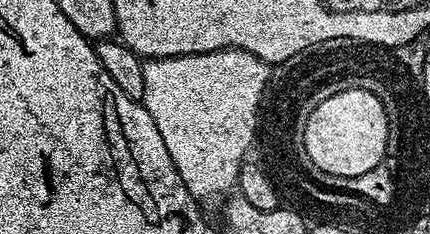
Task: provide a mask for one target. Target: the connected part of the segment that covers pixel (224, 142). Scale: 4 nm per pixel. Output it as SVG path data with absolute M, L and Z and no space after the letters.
M240 48L143 60L143 109L153 118L181 182L196 200L226 197L238 185L251 127L261 116L259 103L268 91L271 71L261 58Z

